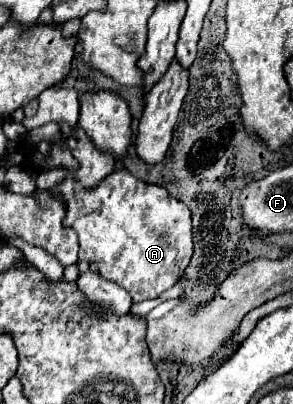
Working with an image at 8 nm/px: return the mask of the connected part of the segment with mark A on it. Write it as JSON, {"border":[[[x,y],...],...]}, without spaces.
{"border":[[[115,170],[95,188],[83,188],[73,176],[67,176],[63,184],[57,184],[49,192],[55,192],[67,200],[67,216],[63,218],[63,224],[73,228],[79,236],[79,258],[95,262],[99,266],[99,274],[125,288],[133,302],[157,298],[177,284],[193,254],[191,212],[183,202],[171,198],[165,188],[145,184],[125,170]]]}

